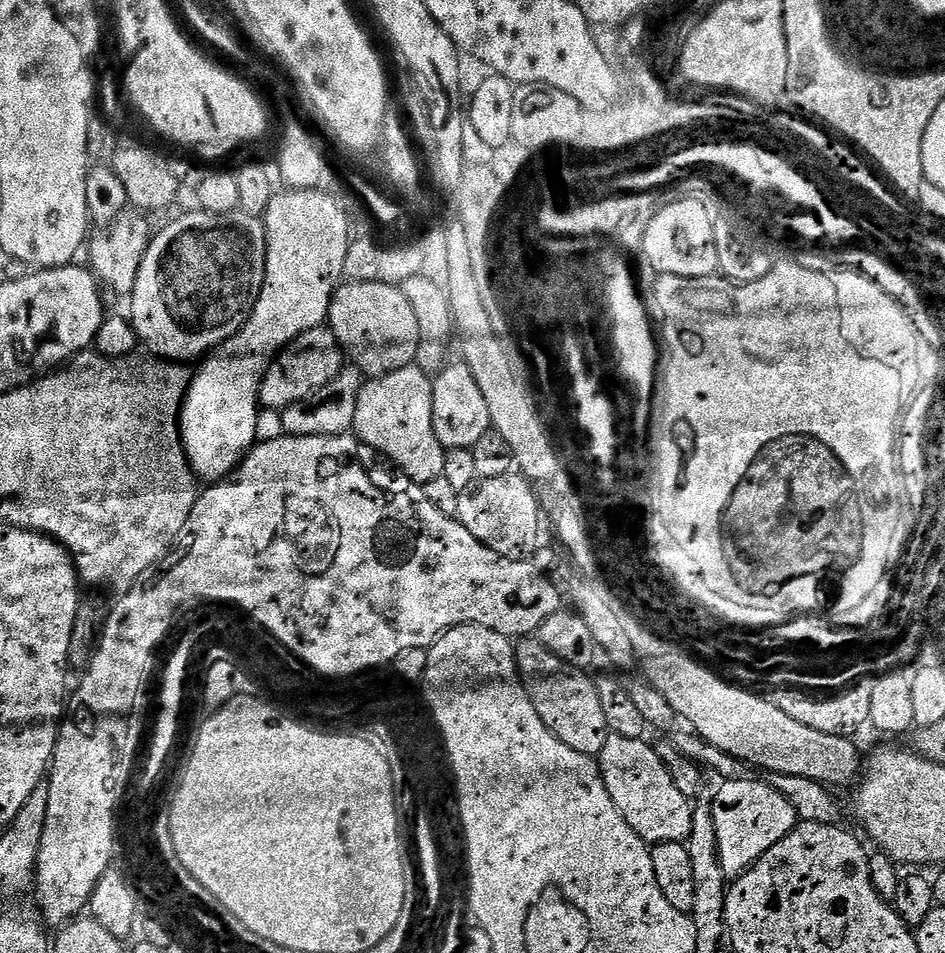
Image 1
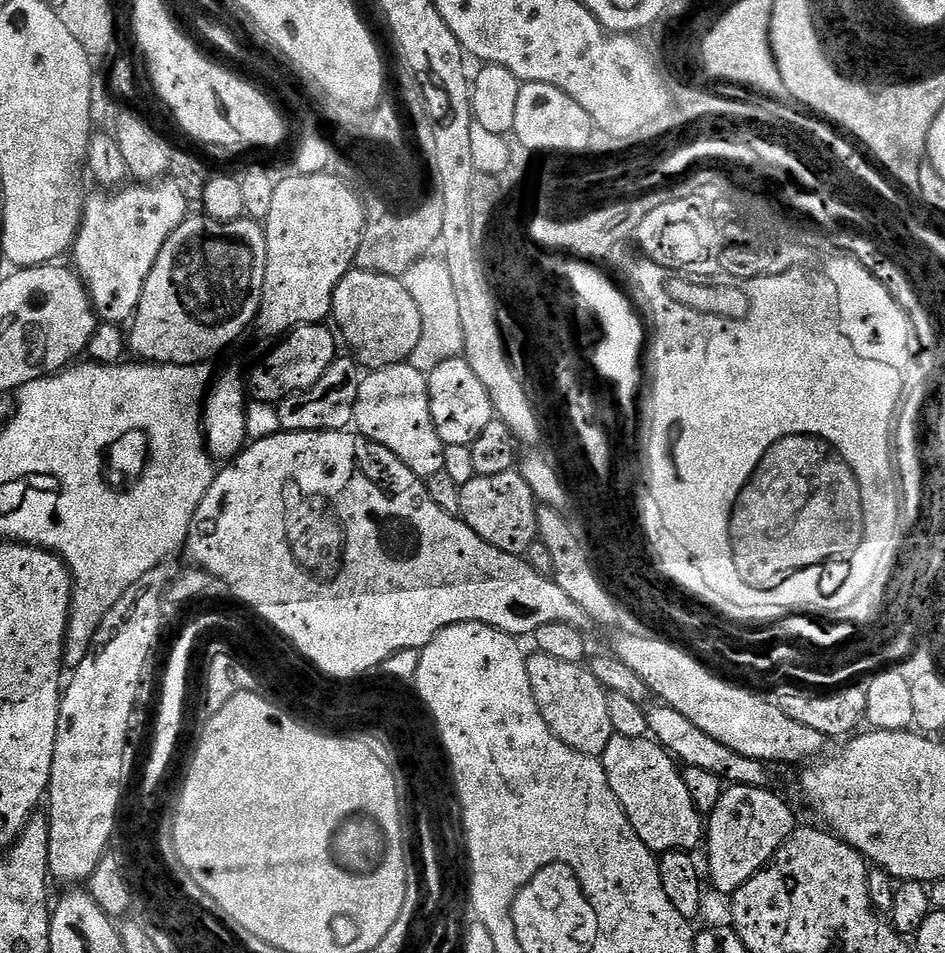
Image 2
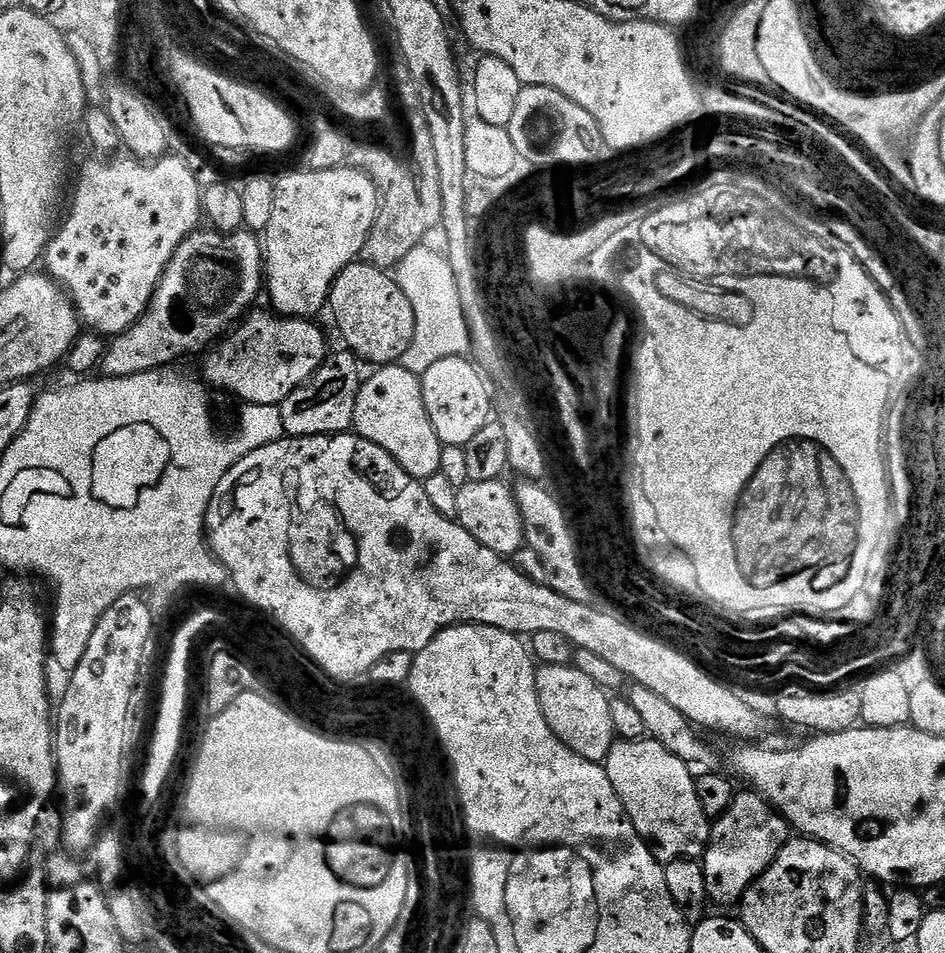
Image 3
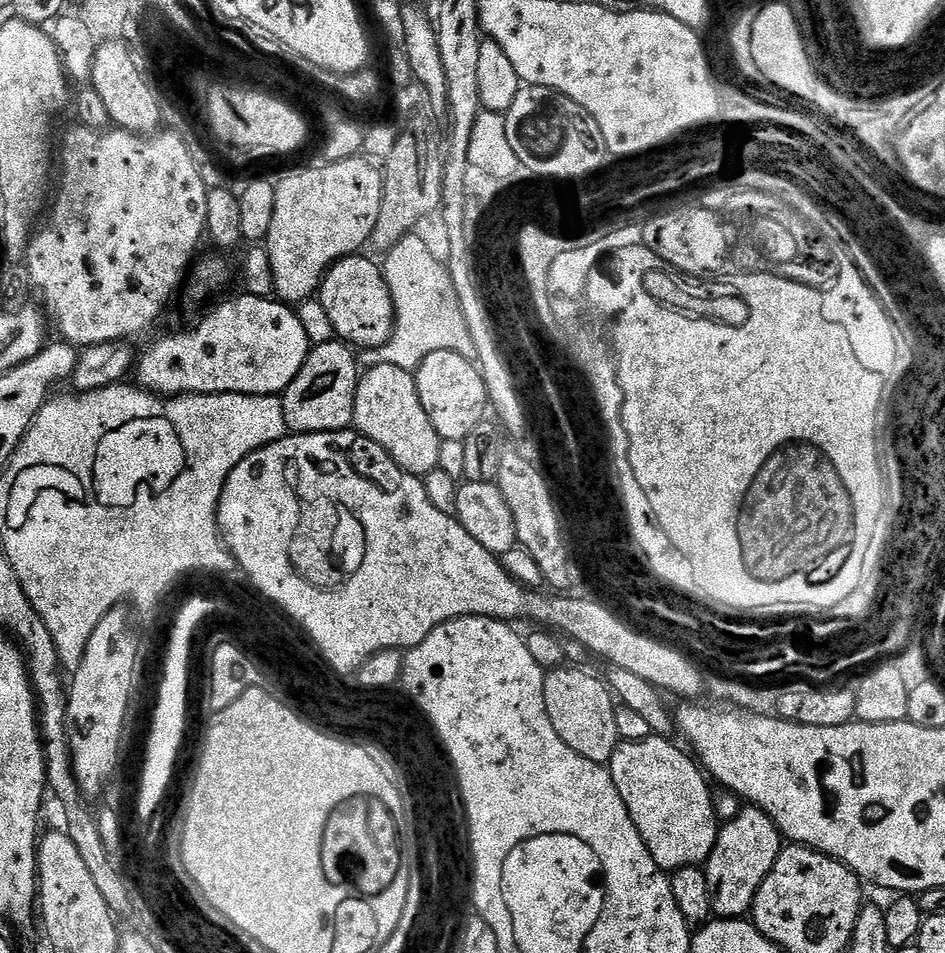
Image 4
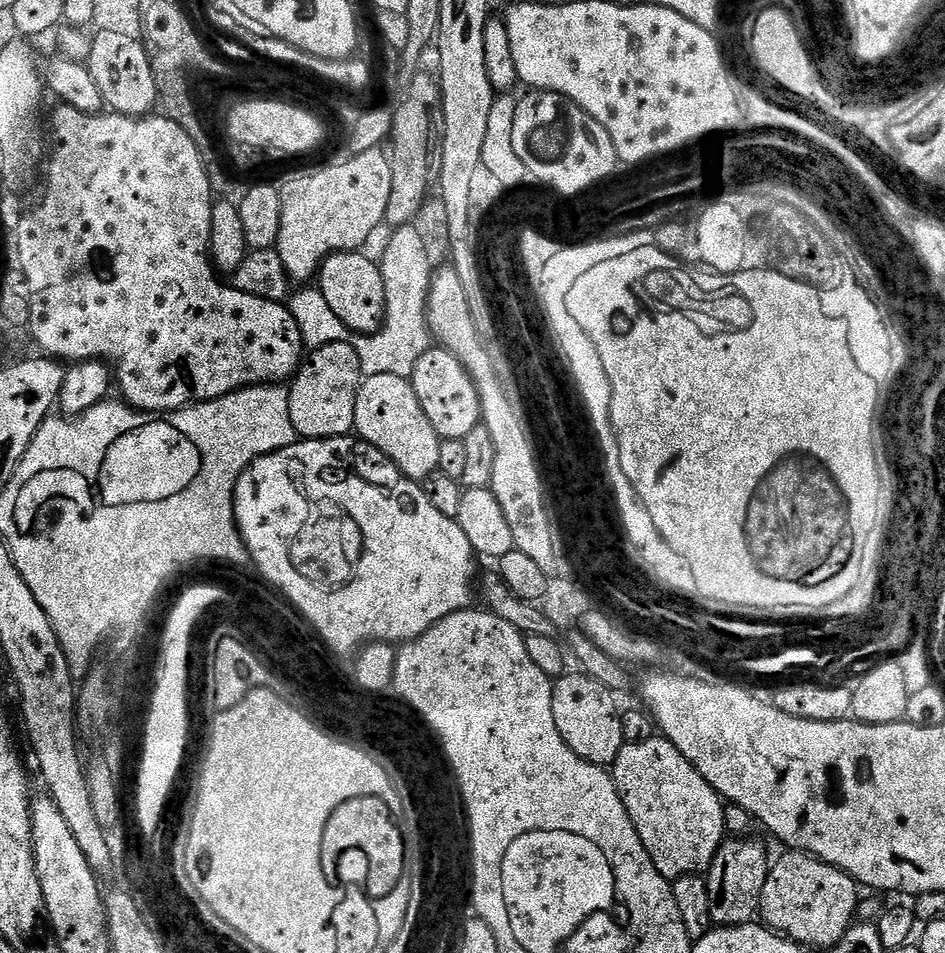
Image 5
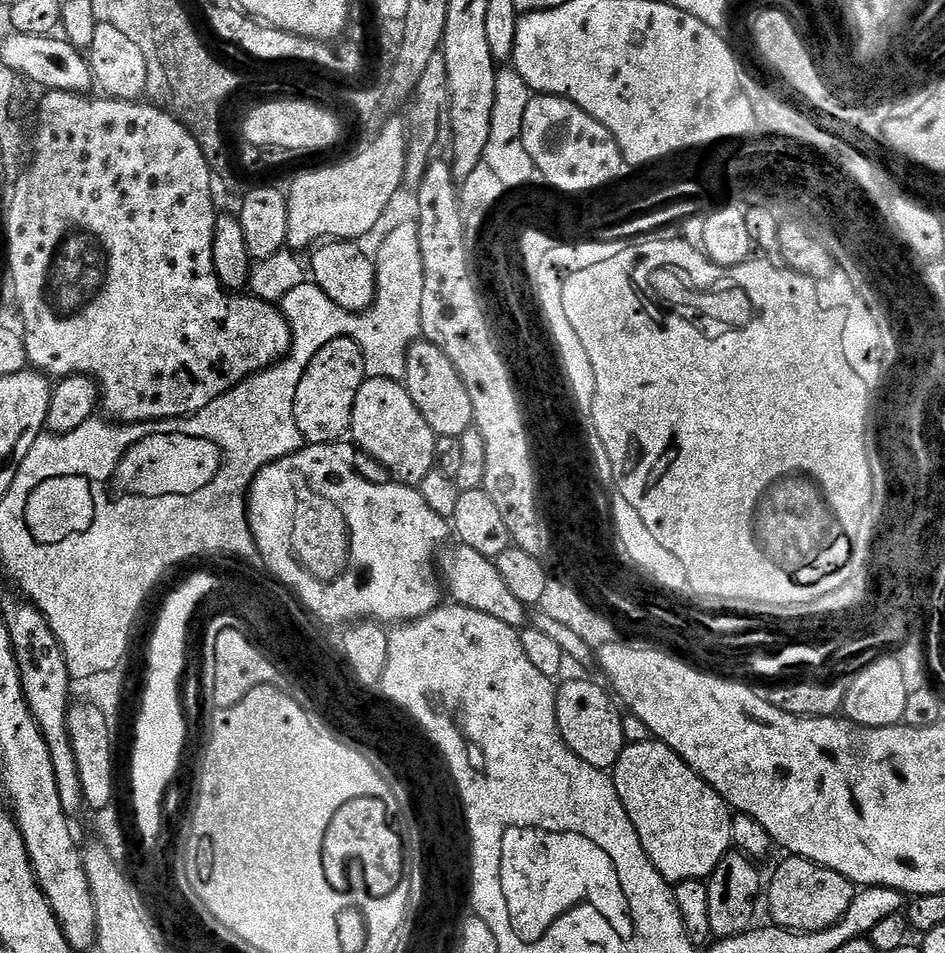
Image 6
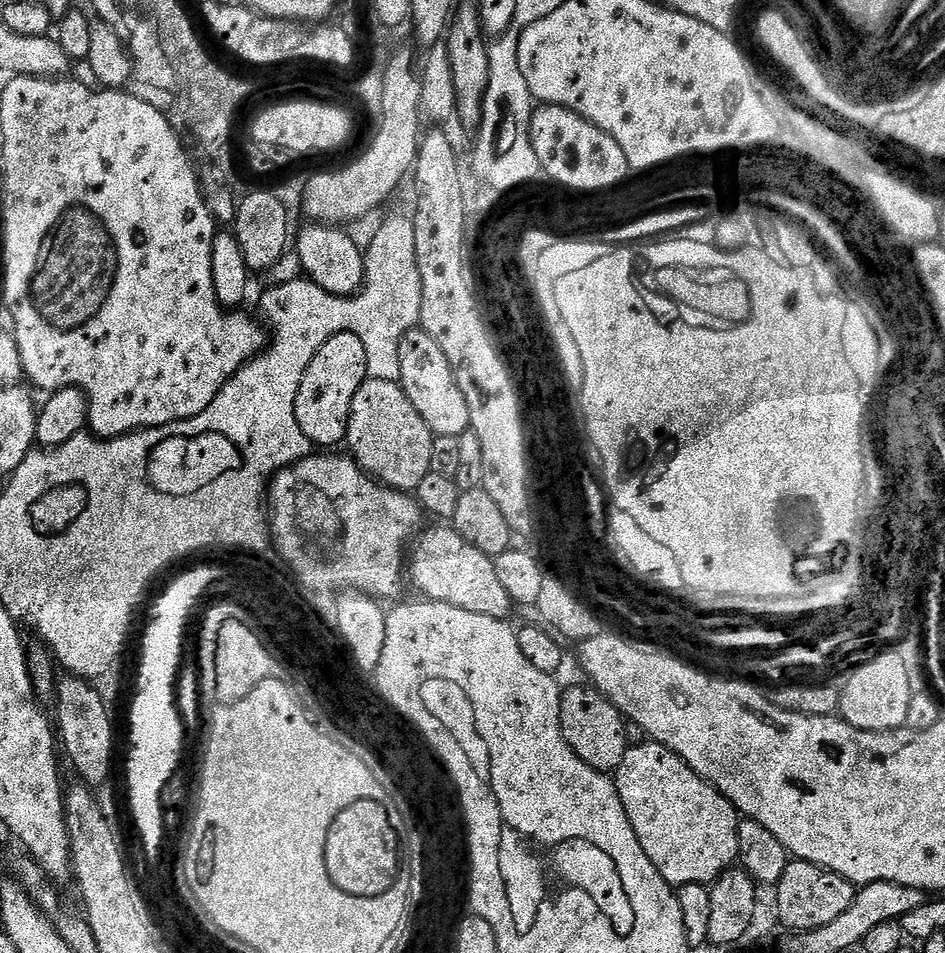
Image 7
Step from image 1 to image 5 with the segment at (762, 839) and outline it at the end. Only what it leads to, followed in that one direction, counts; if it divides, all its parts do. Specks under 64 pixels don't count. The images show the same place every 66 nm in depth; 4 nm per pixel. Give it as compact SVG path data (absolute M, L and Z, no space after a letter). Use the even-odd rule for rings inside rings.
M728 838L714 854L706 879L710 890L710 918L713 925L751 924L757 919L762 898L762 886L766 886L770 856L760 840L752 838Z

